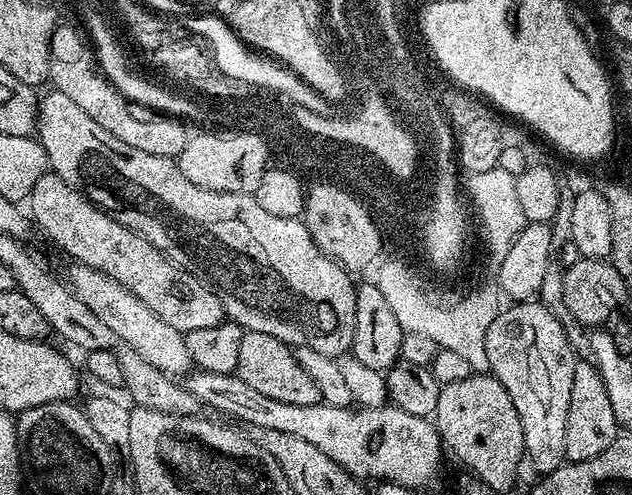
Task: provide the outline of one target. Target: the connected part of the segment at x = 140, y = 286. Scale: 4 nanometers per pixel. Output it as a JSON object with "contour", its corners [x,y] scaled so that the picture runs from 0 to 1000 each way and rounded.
{"contour":[[[76,352],[63,360],[59,376],[52,376],[46,398],[46,436],[62,451],[62,461],[95,501],[108,509],[114,527],[147,537],[147,545],[160,545],[160,554],[172,554],[198,586],[217,594],[248,642],[267,651],[274,667],[297,671],[318,667],[323,659],[343,659],[354,646],[353,620],[343,602],[291,541],[272,533],[264,519],[242,499],[229,481],[223,481],[210,465],[191,457],[188,446],[171,436],[161,420],[146,412],[130,388],[95,356]]]}

